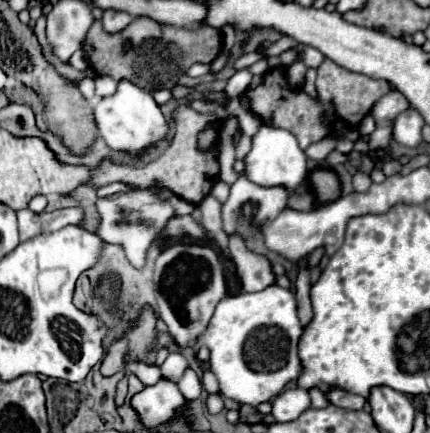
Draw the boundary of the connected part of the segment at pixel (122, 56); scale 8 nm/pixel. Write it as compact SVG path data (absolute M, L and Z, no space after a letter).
M134 18L126 30L108 34L100 20L94 20L88 32L88 62L96 74L106 74L114 80L128 80L142 90L174 88L182 74L196 62L212 64L212 60L222 52L222 36L218 28L198 26L198 28L178 28L164 26L150 18Z

